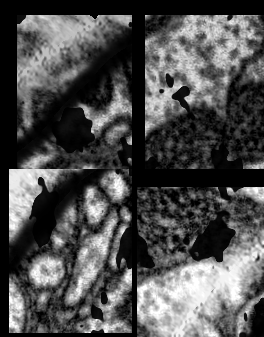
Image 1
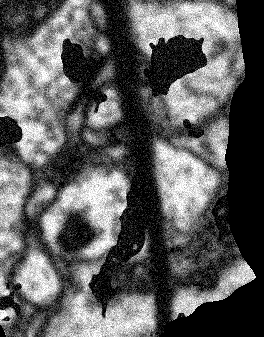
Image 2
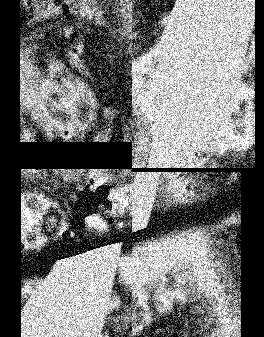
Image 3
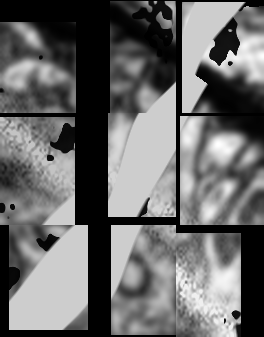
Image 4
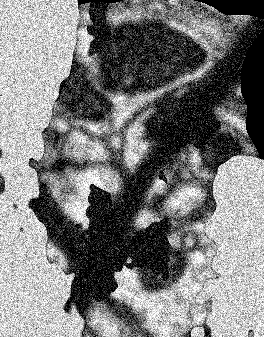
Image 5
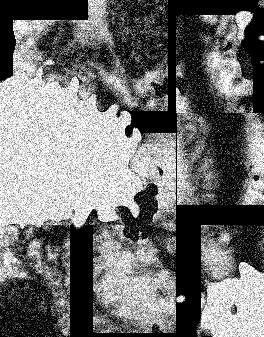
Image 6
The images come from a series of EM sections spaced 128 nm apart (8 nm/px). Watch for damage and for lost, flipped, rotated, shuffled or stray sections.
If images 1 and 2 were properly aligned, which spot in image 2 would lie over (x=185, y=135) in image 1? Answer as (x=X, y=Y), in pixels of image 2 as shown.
(x=32, y=8)

